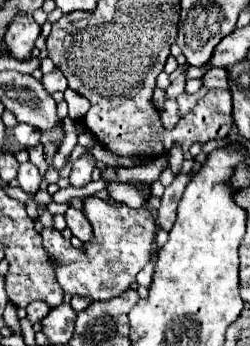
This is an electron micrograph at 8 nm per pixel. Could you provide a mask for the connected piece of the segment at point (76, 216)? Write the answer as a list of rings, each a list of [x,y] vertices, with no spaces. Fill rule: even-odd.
[[[68,208],[66,214],[64,214],[64,218],[66,218],[68,228],[72,230],[72,234],[74,234],[78,240],[82,240],[82,242],[88,242],[88,240],[90,240],[92,228],[90,228],[90,222],[86,220],[86,216],[82,214],[82,210]]]

